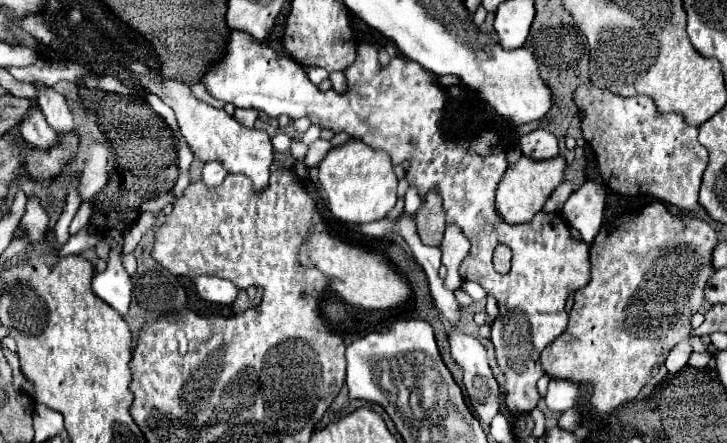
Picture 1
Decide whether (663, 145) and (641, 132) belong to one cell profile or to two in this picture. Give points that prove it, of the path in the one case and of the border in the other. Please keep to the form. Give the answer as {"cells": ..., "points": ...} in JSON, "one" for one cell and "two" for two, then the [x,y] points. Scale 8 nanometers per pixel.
{"cells":"one","points":[[657,153],[649,159],[641,144]]}

